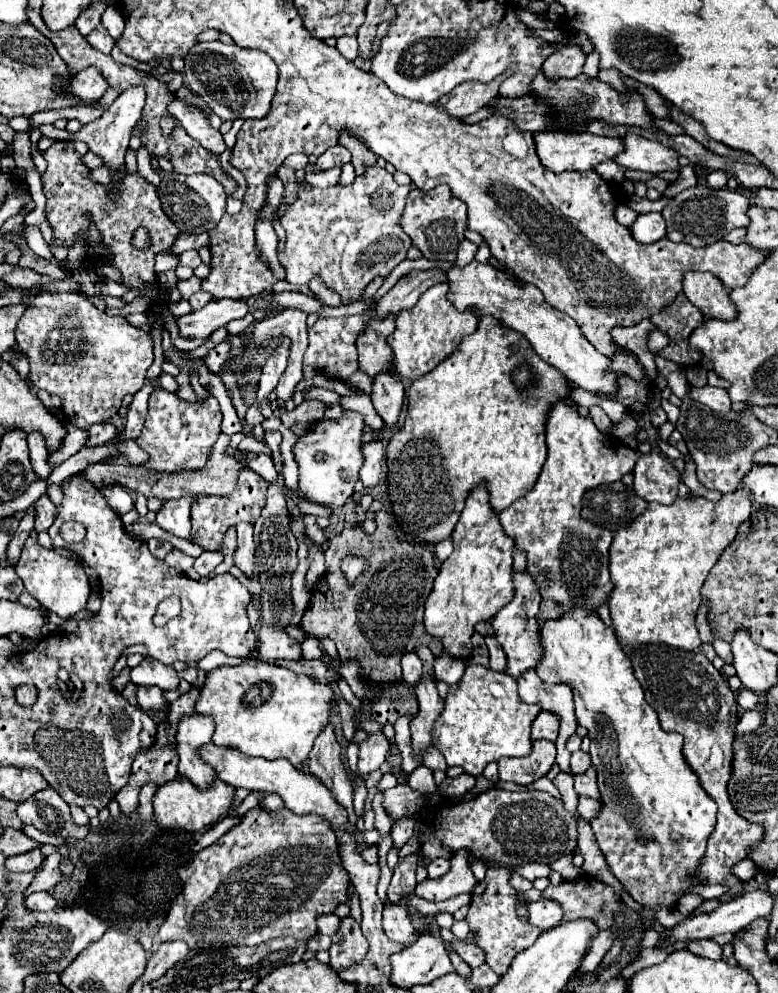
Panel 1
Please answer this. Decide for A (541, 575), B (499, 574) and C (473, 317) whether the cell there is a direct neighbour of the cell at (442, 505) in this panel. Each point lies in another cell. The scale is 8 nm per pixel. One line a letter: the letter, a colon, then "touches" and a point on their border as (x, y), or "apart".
A: touches (545, 458)
B: touches (467, 498)
C: touches (452, 353)

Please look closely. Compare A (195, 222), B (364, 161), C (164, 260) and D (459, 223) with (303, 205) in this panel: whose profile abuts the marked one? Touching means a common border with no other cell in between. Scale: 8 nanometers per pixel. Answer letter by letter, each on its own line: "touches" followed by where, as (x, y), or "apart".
A: apart
B: touches (366, 169)
C: apart
D: touches (400, 219)

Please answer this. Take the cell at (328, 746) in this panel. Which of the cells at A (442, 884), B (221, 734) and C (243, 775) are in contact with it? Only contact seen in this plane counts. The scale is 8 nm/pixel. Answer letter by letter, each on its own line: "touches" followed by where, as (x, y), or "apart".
A: apart
B: touches (313, 742)
C: touches (331, 793)

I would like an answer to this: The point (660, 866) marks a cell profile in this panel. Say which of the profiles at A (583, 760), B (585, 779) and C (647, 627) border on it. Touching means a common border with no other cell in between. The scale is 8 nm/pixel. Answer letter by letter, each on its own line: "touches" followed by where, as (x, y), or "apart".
A: touches (591, 759)
B: touches (597, 784)
C: touches (619, 640)

